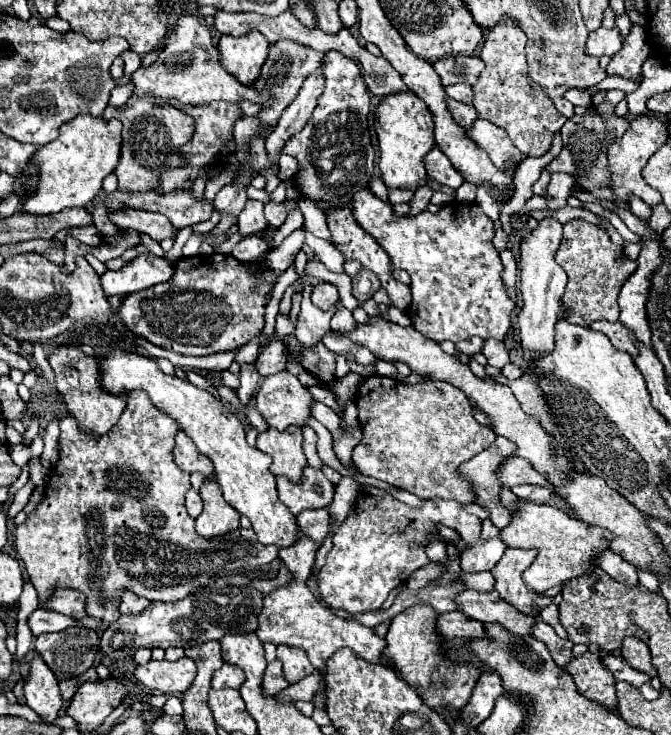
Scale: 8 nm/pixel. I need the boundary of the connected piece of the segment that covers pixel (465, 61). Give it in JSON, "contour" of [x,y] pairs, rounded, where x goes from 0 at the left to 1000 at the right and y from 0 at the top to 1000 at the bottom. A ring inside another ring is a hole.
{"contour":[[[680,75],[680,78],[662,78],[653,80],[647,88],[647,97],[653,99],[662,118],[677,113],[697,113],[706,116],[712,110],[712,102],[718,99],[718,80],[703,75]]]}

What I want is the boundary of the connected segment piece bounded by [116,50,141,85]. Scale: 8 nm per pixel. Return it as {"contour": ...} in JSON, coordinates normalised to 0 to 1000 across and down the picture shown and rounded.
{"contour":[[[197,68],[183,71],[180,75],[186,86],[185,102],[176,107],[176,116],[186,116],[194,112],[194,105],[200,97],[210,90],[210,76],[200,72]]]}

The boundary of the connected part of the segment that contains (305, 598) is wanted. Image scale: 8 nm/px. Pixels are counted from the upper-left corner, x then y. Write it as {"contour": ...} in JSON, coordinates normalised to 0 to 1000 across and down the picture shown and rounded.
{"contour":[[[444,728],[441,739],[432,744],[420,744],[417,747],[417,761],[426,766],[426,771],[441,771],[441,788],[426,796],[417,799],[414,804],[405,804],[402,810],[393,812],[393,823],[390,823],[390,834],[385,834],[385,856],[382,864],[390,875],[408,875],[408,878],[429,878],[429,880],[450,880],[462,897],[462,902],[474,910],[480,910],[483,897],[489,897],[492,891],[498,891],[498,886],[510,883],[510,880],[522,880],[525,886],[531,886],[539,897],[551,899],[551,902],[566,902],[566,891],[575,880],[575,872],[566,869],[551,853],[542,853],[534,845],[516,845],[507,842],[501,837],[495,837],[492,831],[483,829],[483,823],[474,820],[474,815],[465,810],[465,804],[456,799],[456,788],[465,777],[465,766],[468,766],[468,752],[477,741]]]}

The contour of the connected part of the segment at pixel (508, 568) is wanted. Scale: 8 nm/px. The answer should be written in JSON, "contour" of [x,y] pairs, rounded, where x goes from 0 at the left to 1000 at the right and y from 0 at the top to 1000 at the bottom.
{"contour":[[[757,747],[745,766],[736,769],[730,777],[739,788],[739,804],[745,807],[754,820],[763,826],[772,826],[772,831],[784,831],[784,837],[796,837],[817,826],[823,820],[823,812],[805,810],[790,804],[778,790],[778,777],[793,769],[799,761],[799,750],[781,750],[781,747]]]}

